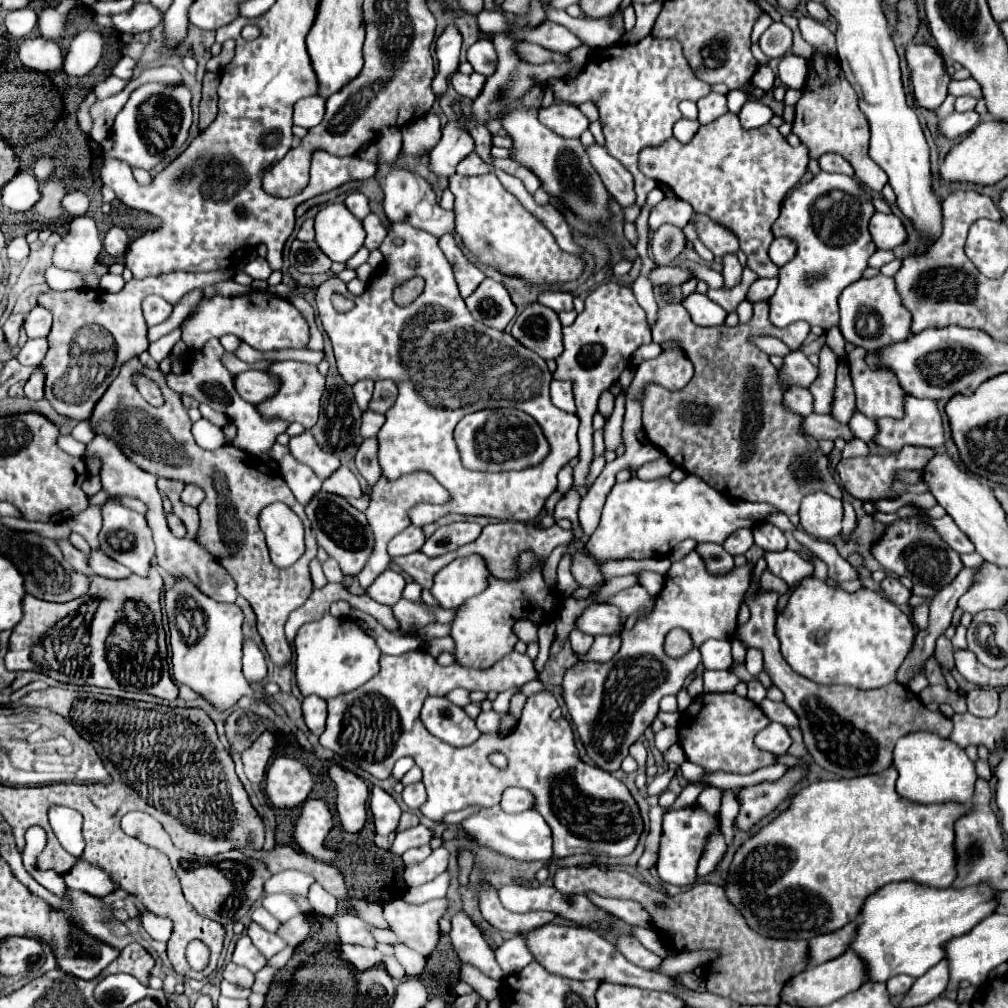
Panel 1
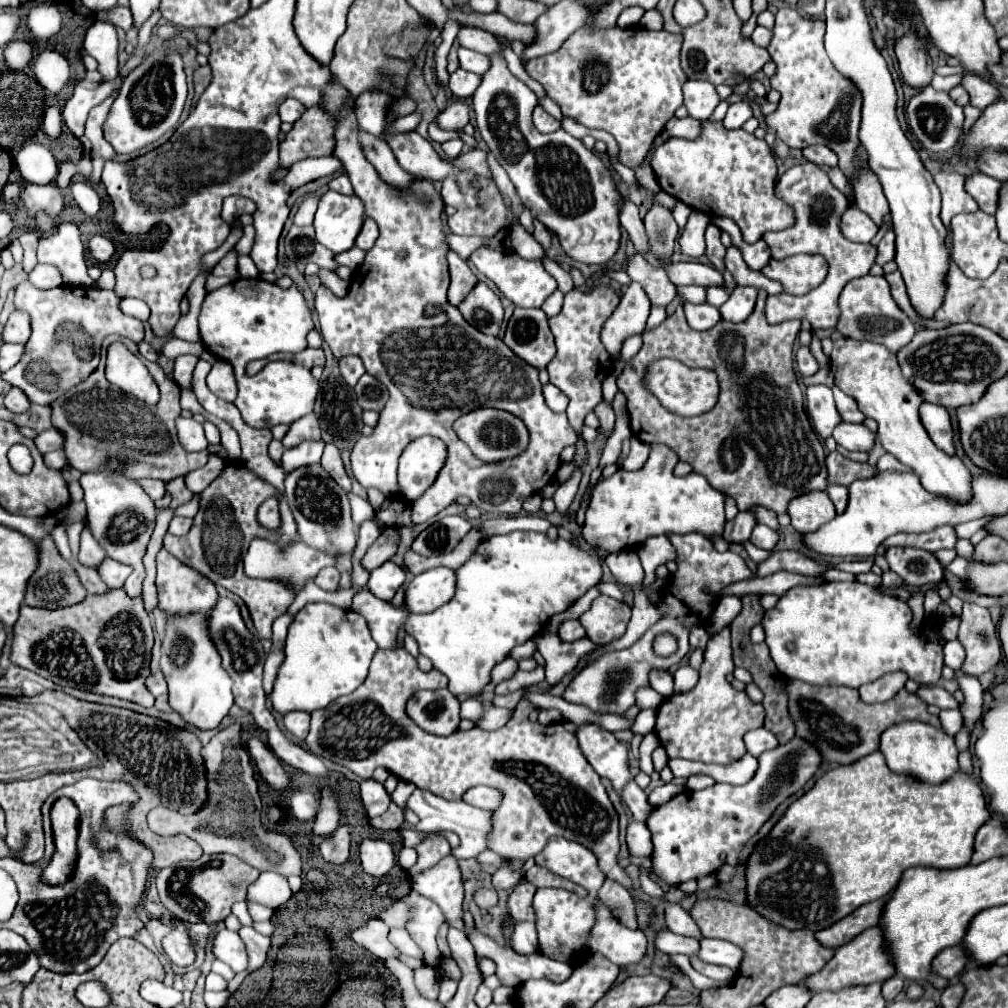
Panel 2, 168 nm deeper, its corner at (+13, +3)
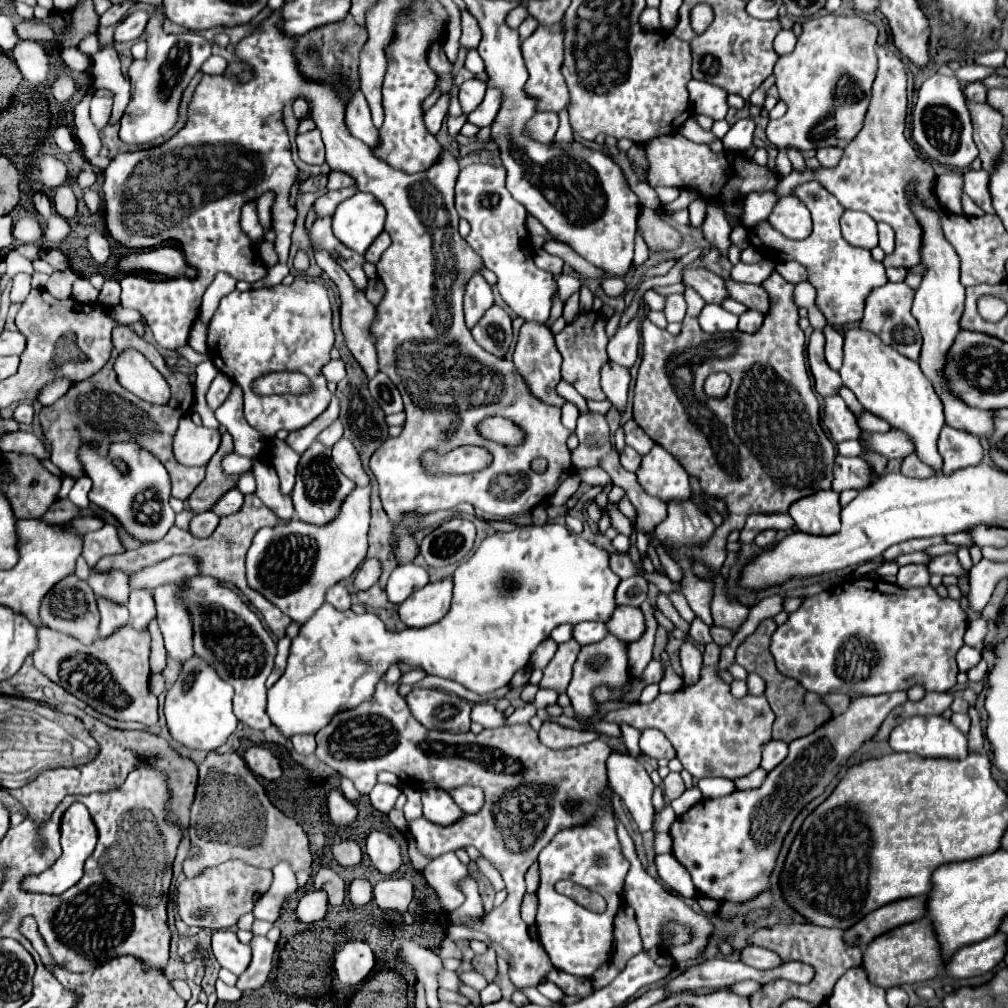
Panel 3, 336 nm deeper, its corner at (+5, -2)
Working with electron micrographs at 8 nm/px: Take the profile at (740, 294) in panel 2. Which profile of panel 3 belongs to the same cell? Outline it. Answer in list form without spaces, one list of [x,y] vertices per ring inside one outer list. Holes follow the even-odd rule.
[[[747,310],[739,316],[741,332],[755,332],[755,328],[759,328],[759,324],[763,324],[763,314],[757,310]]]

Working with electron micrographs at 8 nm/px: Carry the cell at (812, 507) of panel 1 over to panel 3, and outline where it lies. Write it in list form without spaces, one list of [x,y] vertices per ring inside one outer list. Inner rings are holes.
[[[835,490],[815,492],[797,500],[789,508],[797,530],[807,534],[835,534],[839,532],[839,494]]]

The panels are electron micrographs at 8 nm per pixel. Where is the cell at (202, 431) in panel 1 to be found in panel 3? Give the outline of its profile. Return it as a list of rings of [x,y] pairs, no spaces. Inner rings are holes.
[[[185,416],[175,434],[173,452],[175,458],[187,466],[201,466],[201,464],[205,466],[217,452],[219,444],[221,444],[219,430],[197,426],[189,416]]]

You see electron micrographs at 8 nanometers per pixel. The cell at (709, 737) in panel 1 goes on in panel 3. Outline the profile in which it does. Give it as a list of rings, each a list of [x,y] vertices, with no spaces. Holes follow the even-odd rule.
[[[767,596],[757,606],[749,610],[747,620],[737,628],[733,640],[721,648],[721,658],[715,666],[705,666],[701,672],[701,680],[693,686],[681,688],[673,694],[659,694],[649,704],[629,704],[611,710],[604,714],[601,720],[616,723],[626,723],[639,730],[656,728],[665,734],[665,738],[673,744],[679,762],[693,778],[705,776],[723,776],[723,778],[739,778],[755,770],[761,762],[761,744],[771,740],[771,724],[775,714],[769,708],[765,696],[735,698],[731,694],[729,684],[719,676],[721,670],[729,670],[735,662],[735,650],[745,642],[749,634],[755,632],[763,618],[773,618],[779,614],[783,598]]]

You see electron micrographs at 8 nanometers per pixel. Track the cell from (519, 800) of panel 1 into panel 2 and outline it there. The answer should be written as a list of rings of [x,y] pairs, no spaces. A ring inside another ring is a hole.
[[[479,785],[479,787],[471,787],[471,789],[463,795],[463,801],[469,803],[469,805],[473,805],[473,807],[479,807],[479,809],[493,811],[493,809],[497,809],[499,803],[501,803],[501,793],[499,793],[497,789]]]

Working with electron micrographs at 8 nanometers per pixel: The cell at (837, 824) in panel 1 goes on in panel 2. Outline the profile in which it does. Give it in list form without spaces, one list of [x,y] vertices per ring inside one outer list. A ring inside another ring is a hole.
[[[875,751],[875,753],[871,753],[871,755],[859,759],[859,761],[851,763],[851,765],[839,765],[839,767],[827,771],[823,777],[819,777],[817,783],[813,785],[813,789],[807,791],[795,803],[791,803],[789,809],[787,809],[787,813],[779,819],[779,823],[771,829],[771,833],[763,841],[757,843],[757,847],[751,853],[749,863],[747,863],[747,899],[749,899],[749,905],[755,907],[757,913],[765,915],[767,919],[771,919],[771,921],[775,921],[775,923],[779,923],[779,925],[783,925],[787,929],[803,929],[803,927],[811,929],[811,931],[827,929],[833,923],[837,923],[837,919],[847,917],[857,907],[889,895],[897,887],[903,871],[909,869],[909,867],[925,865],[925,867],[937,867],[937,869],[953,869],[953,867],[967,865],[971,861],[971,855],[973,855],[975,833],[989,819],[991,819],[991,813],[987,809],[983,791],[971,779],[969,773],[965,773],[965,771],[959,769],[951,779],[947,779],[947,783],[939,783],[939,787],[927,787],[927,783],[915,783],[915,779],[907,779],[907,775],[895,775],[887,767],[887,763],[883,759],[883,753]]]

